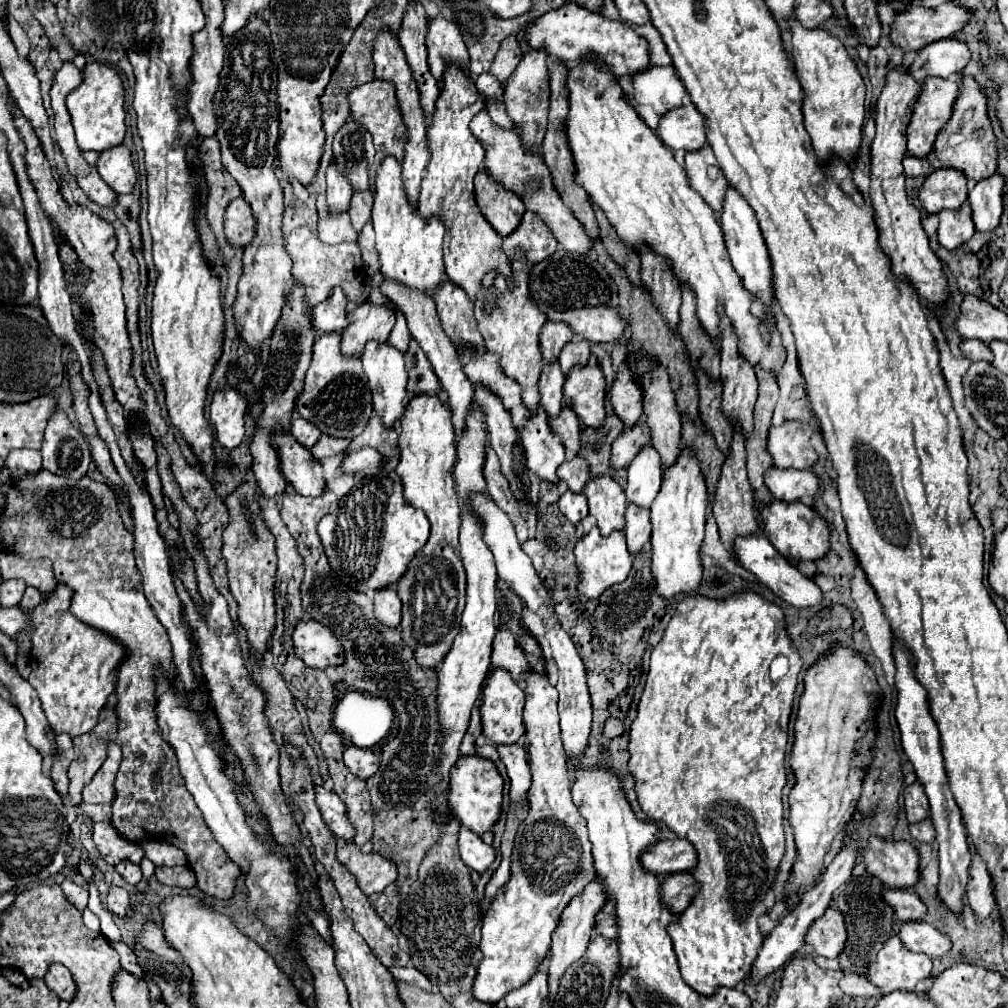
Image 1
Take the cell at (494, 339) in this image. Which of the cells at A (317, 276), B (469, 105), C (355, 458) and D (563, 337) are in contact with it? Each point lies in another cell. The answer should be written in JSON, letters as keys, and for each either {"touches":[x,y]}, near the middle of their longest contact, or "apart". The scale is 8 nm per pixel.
{"A":"apart","B":{"touches":[494,275]},"C":"apart","D":{"touches":[538,342]}}

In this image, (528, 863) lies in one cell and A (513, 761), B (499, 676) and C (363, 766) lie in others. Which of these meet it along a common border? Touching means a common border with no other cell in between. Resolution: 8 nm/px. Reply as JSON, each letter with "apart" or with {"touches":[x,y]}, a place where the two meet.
{"A":{"touches":[530,774]},"B":{"touches":[523,717]},"C":"apart"}

